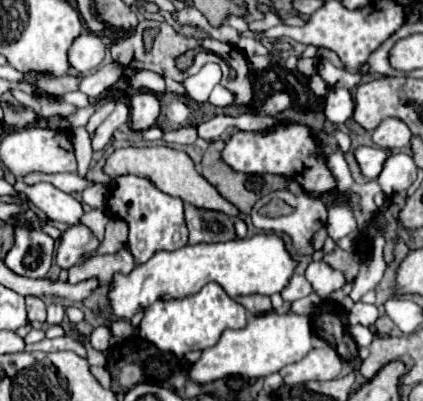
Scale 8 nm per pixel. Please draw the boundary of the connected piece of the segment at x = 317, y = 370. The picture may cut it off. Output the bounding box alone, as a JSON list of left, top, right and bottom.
[279,346,341,384]

